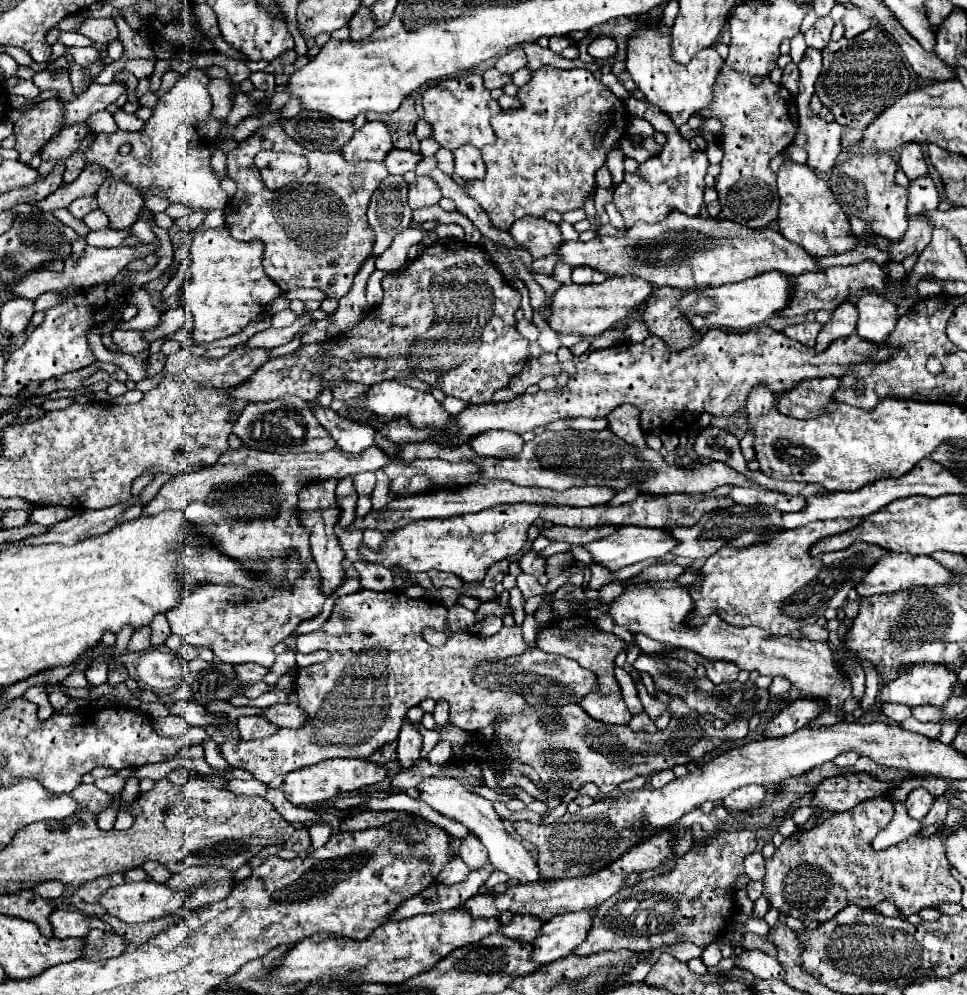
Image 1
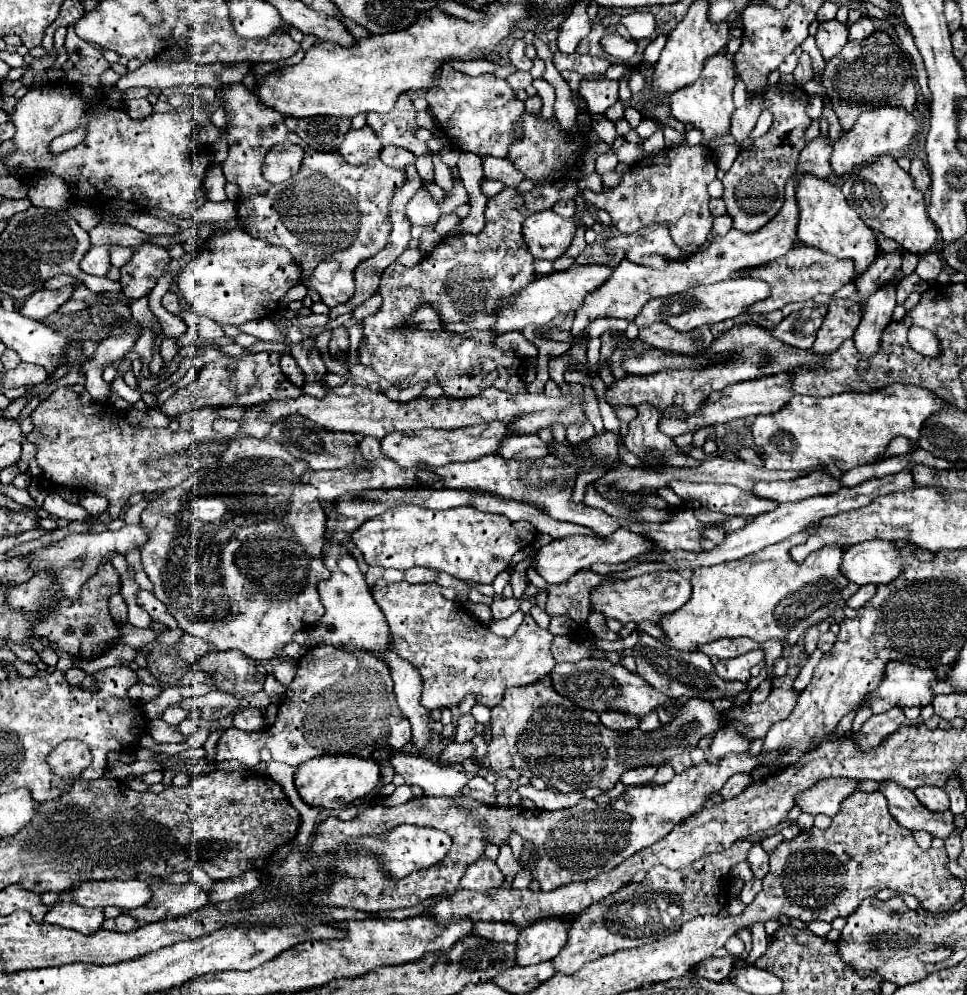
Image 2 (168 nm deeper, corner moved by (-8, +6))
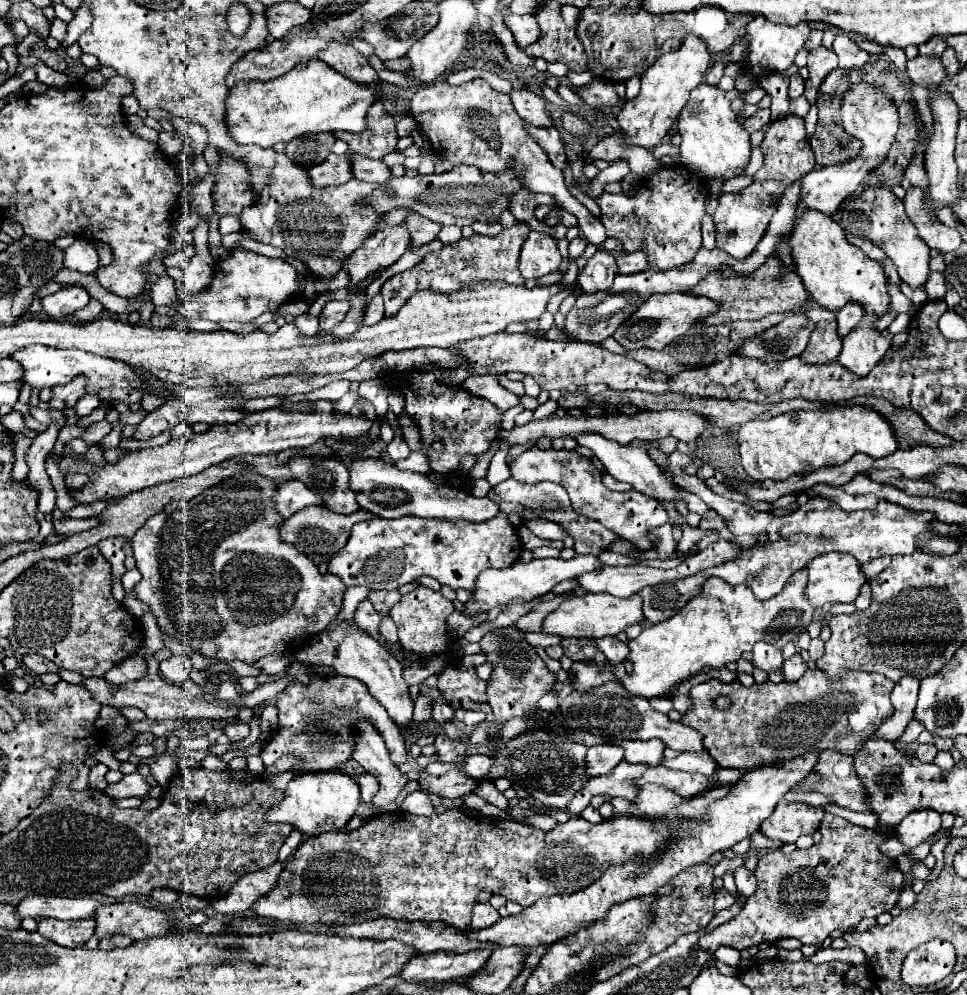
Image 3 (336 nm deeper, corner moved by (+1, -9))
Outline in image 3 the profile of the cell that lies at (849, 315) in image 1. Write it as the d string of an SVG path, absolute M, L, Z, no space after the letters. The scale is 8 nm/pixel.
M818 322L800 358L806 364L828 364L838 358L840 348L842 348L842 340L836 332L836 322Z

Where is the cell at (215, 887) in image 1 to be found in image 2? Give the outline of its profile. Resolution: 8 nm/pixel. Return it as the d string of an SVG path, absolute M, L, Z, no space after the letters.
M195 881L185 885L173 883L155 883L151 885L153 899L151 905L143 905L143 909L125 911L127 915L135 917L137 921L155 923L159 919L173 919L197 911L209 905L209 893L203 891Z

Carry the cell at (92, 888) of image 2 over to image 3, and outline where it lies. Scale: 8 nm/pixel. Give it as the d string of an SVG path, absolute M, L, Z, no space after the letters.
M26 896L16 906L16 916L24 918L58 918L58 920L82 920L92 918L100 902L92 898L60 898L60 896Z

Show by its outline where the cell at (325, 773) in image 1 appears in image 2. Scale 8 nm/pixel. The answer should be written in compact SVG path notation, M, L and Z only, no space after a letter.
M339 755L339 757L315 757L305 761L295 771L295 787L301 799L315 807L345 809L347 805L367 797L381 781L381 767L375 759Z

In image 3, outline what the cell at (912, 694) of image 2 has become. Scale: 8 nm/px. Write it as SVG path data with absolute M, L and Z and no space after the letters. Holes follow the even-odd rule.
M808 668L806 674L798 682L780 682L774 684L770 680L762 684L742 686L740 680L734 680L730 684L722 684L718 680L708 680L704 684L698 684L690 690L692 708L686 710L680 718L684 726L690 726L698 730L704 736L704 744L708 754L718 762L722 768L752 768L760 764L774 764L780 760L790 760L794 756L804 756L806 752L822 752L822 750L836 750L846 756L856 756L862 750L862 744L870 740L878 724L894 712L890 694L892 694L894 682L888 680L882 674L876 672L858 672L850 670L842 678L828 678L826 672L820 668ZM726 696L730 698L730 708L718 710L714 708L714 700Z

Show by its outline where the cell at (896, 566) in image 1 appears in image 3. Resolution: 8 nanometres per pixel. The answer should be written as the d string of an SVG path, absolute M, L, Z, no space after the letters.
M840 552L812 558L806 570L808 584L804 594L812 608L822 608L824 604L850 604L858 598L860 586L866 582L854 558L842 556Z

